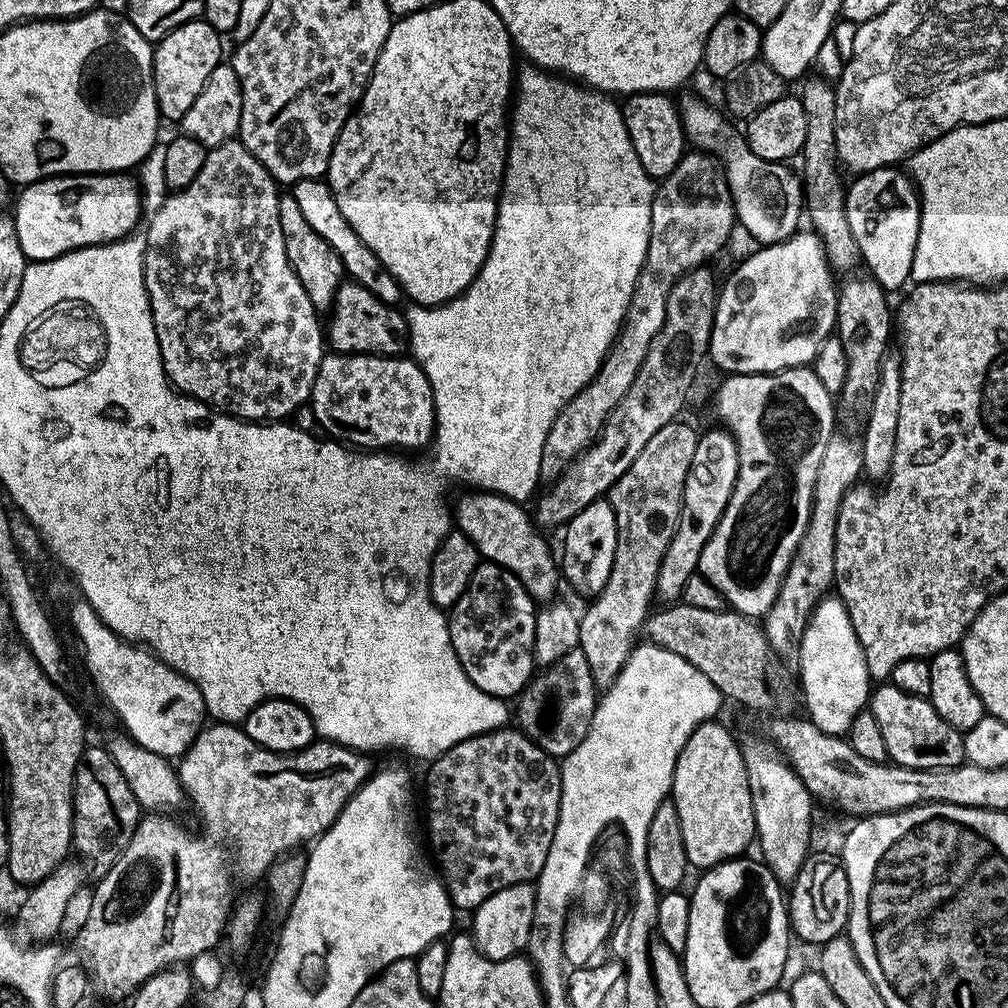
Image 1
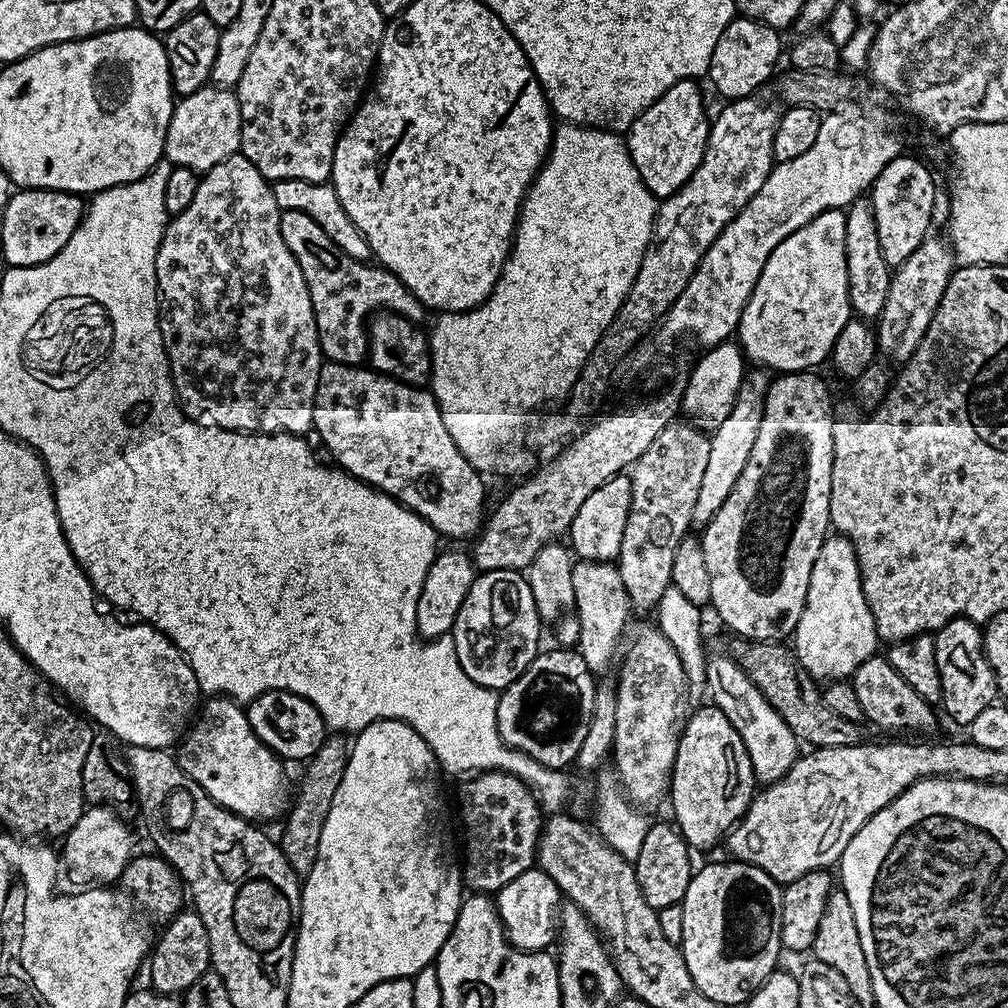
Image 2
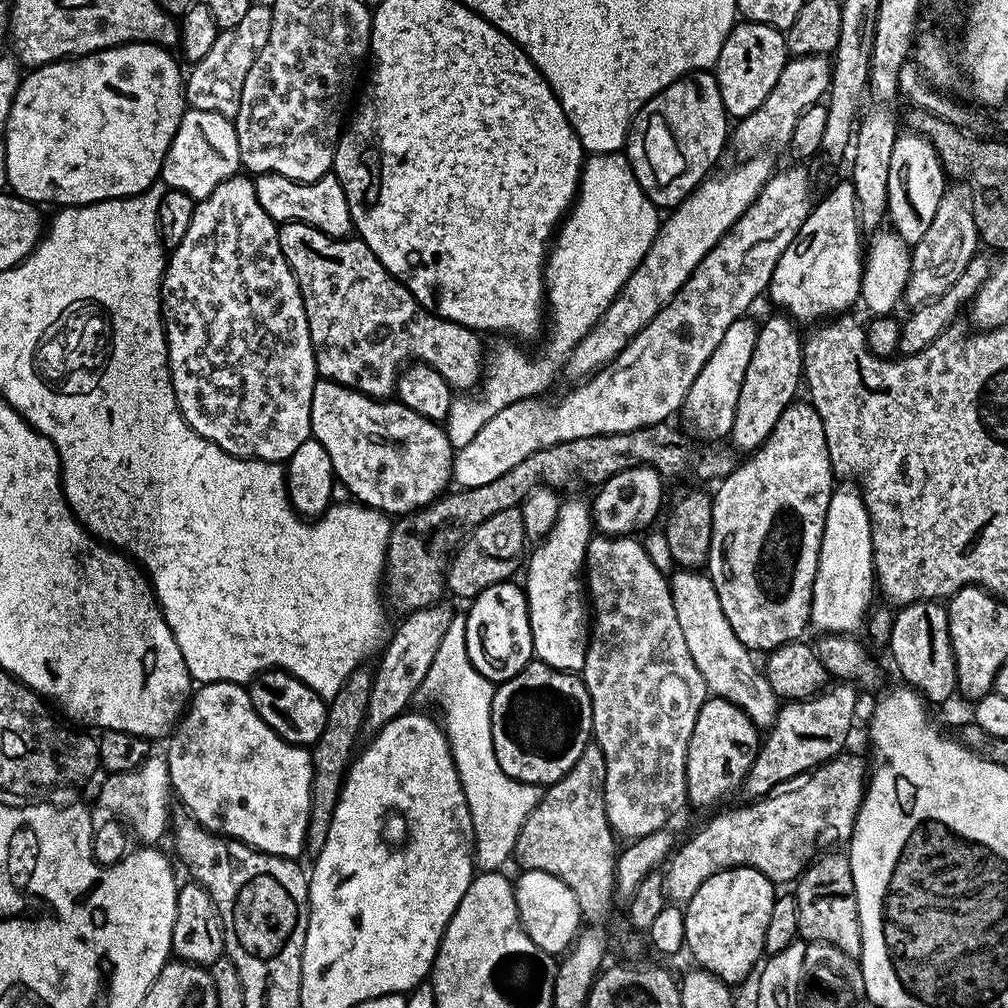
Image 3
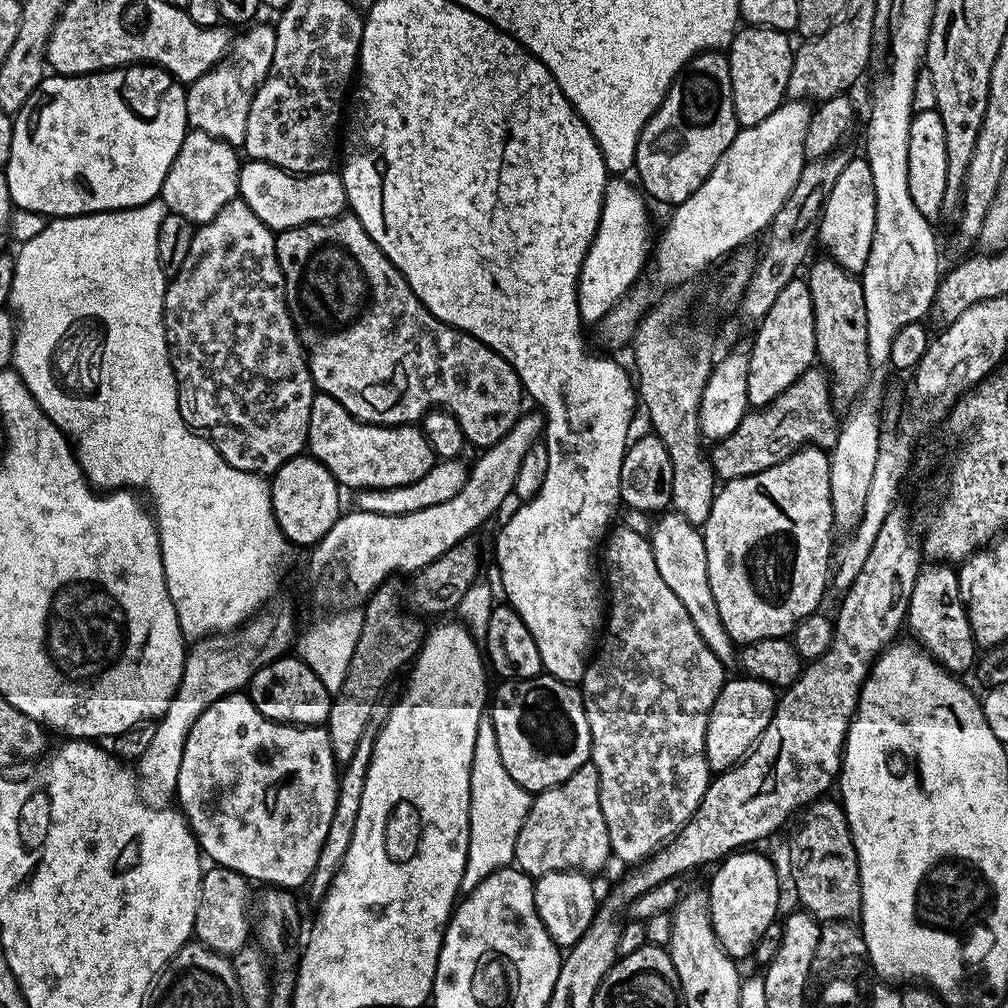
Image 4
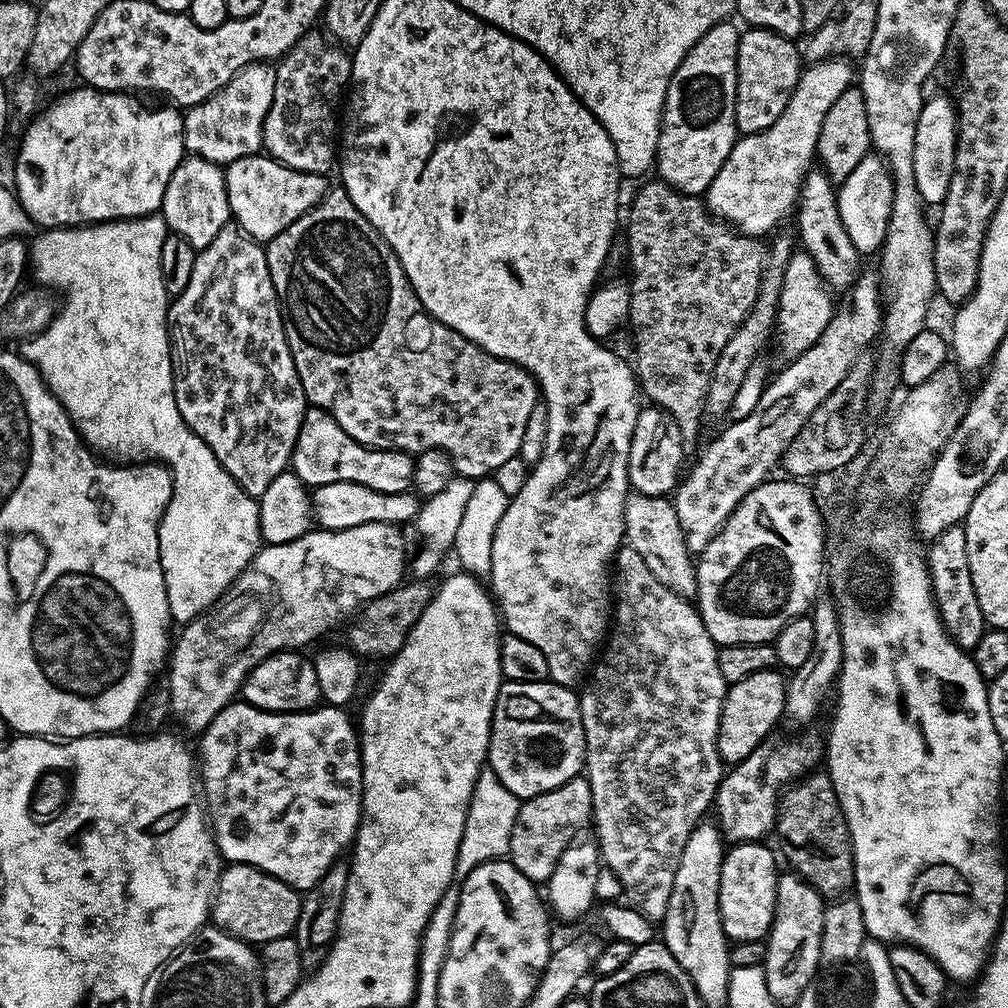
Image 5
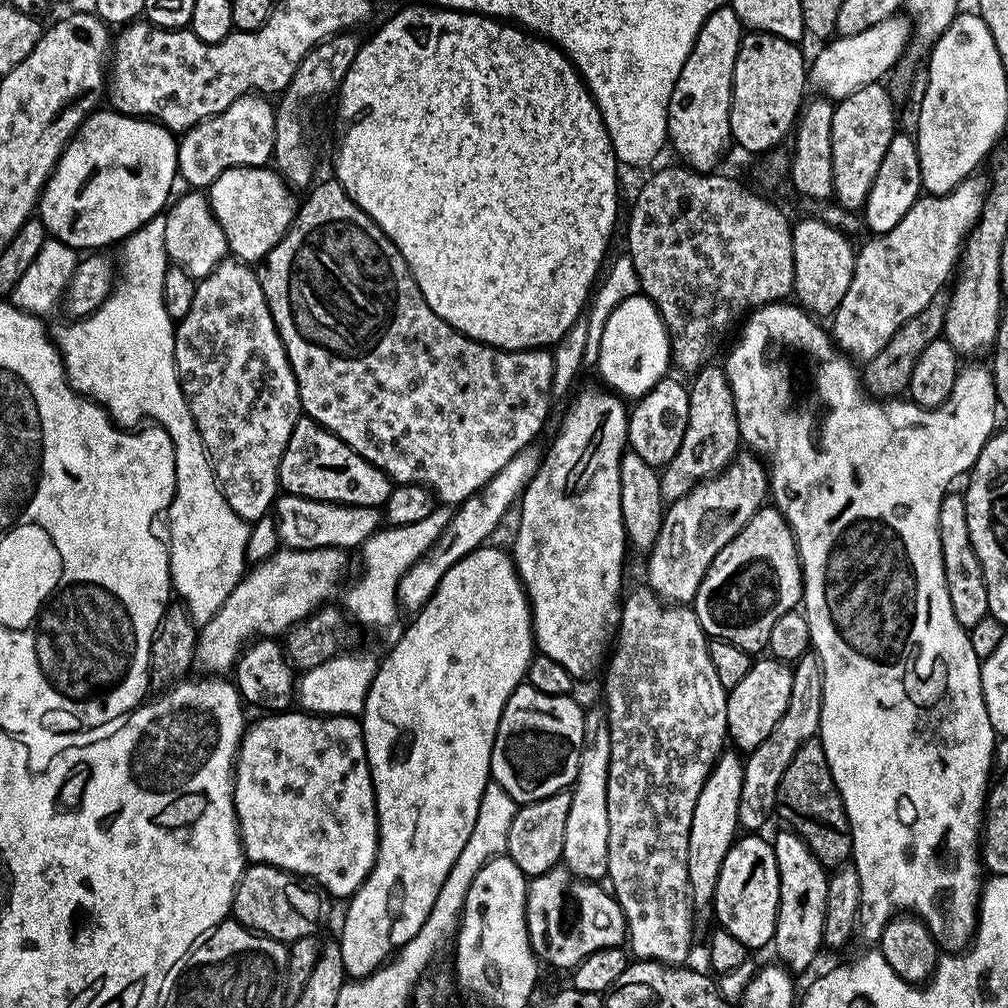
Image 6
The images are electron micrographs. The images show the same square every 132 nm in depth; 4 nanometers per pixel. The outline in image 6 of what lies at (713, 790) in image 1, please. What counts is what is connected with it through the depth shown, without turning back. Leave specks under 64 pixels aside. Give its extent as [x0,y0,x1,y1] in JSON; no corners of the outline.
[726,658,792,750]

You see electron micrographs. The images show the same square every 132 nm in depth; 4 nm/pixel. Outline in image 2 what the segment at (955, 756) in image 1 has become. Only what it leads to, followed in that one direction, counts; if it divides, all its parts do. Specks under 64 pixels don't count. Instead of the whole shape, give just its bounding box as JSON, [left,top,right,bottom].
[850,655,937,734]

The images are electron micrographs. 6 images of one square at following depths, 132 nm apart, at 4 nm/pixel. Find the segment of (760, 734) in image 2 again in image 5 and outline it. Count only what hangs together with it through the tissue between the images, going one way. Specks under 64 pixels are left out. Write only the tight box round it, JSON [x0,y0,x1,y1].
[624,495,696,598]

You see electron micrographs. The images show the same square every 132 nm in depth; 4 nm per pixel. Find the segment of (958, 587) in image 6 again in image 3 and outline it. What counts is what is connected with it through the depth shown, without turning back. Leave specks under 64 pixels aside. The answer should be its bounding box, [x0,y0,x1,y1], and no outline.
[886,600,958,705]

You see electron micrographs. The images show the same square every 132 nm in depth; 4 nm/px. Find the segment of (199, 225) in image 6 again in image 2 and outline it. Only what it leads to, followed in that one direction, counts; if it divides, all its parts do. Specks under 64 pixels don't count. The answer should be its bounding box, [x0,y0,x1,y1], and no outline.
[163,86,242,174]

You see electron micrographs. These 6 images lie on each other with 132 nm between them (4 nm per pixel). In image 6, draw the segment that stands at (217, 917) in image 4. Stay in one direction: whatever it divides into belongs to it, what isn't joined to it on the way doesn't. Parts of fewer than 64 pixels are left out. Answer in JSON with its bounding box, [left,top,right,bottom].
[231,864,321,942]

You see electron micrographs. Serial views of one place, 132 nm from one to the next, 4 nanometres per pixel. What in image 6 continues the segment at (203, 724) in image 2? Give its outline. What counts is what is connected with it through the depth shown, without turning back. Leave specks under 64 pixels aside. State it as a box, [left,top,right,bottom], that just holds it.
[232,710,378,898]

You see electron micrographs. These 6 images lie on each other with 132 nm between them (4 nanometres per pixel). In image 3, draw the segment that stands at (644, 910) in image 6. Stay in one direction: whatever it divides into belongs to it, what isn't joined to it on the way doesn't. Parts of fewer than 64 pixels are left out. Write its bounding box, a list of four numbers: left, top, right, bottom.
[582,534,710,838]

